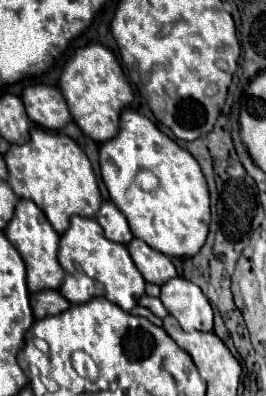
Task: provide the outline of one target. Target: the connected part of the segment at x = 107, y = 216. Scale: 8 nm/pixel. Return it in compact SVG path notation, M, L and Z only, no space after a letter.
M104 202L102 208L96 214L96 222L102 226L104 236L112 242L118 244L128 244L134 236L130 232L128 220L124 218L124 214L112 204L112 202Z

